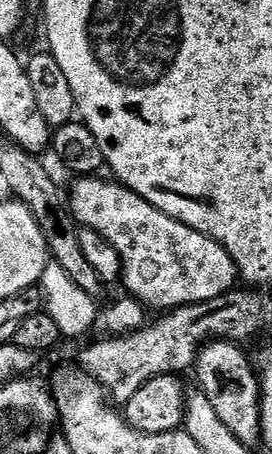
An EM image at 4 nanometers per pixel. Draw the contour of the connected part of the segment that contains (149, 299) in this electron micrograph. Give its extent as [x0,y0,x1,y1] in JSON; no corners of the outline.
[66,175,238,310]

